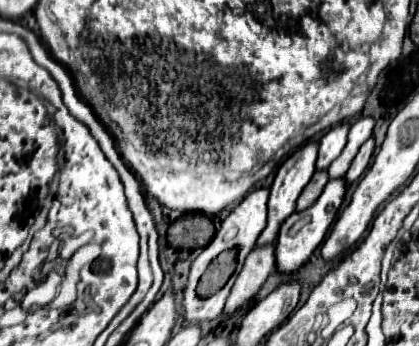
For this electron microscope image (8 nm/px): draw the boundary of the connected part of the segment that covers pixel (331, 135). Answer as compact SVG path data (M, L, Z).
M337 124L329 132L323 134L319 142L319 158L317 158L317 168L329 168L329 164L341 154L341 150L347 144L347 134L349 134L351 124Z

